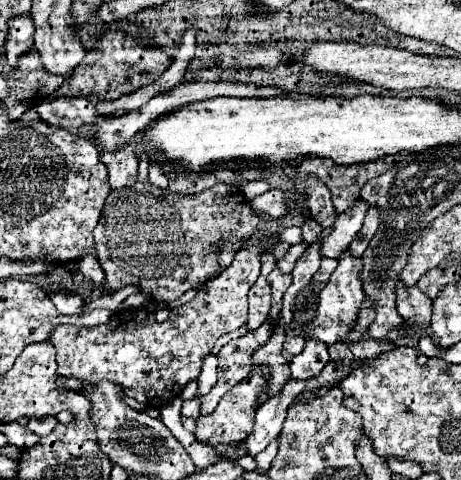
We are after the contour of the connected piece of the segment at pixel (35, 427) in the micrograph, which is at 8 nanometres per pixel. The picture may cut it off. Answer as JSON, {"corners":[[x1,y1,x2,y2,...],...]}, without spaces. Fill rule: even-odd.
{"corners":[[51,416,51,418,31,418,29,424,27,424,27,428,33,430,35,434,39,434,39,436,51,434,51,430,55,426,57,426,57,418,55,416]]}

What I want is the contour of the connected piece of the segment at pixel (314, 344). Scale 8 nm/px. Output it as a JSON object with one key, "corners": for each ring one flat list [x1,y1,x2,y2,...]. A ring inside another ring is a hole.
{"corners":[[305,340,305,348,301,354,293,356,289,366,291,366,291,376,299,378,299,380,307,380,317,376,323,366,329,362,329,352,327,352,327,344,319,342,319,340]]}

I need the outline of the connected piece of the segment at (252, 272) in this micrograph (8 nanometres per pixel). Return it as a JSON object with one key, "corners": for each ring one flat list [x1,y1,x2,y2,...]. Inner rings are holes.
{"corners":[[255,246,239,250,233,264,223,274,209,280,189,304,171,310,167,322,157,322,145,308,129,308,115,312,103,326,57,326,53,332,57,374,89,384,109,380,147,408,161,410,181,394,189,380,199,376,201,362,215,340,247,322,247,292,259,276,261,254,263,252]]}

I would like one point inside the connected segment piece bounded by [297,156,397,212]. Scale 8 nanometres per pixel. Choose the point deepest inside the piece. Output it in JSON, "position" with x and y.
{"position":[344,182]}

